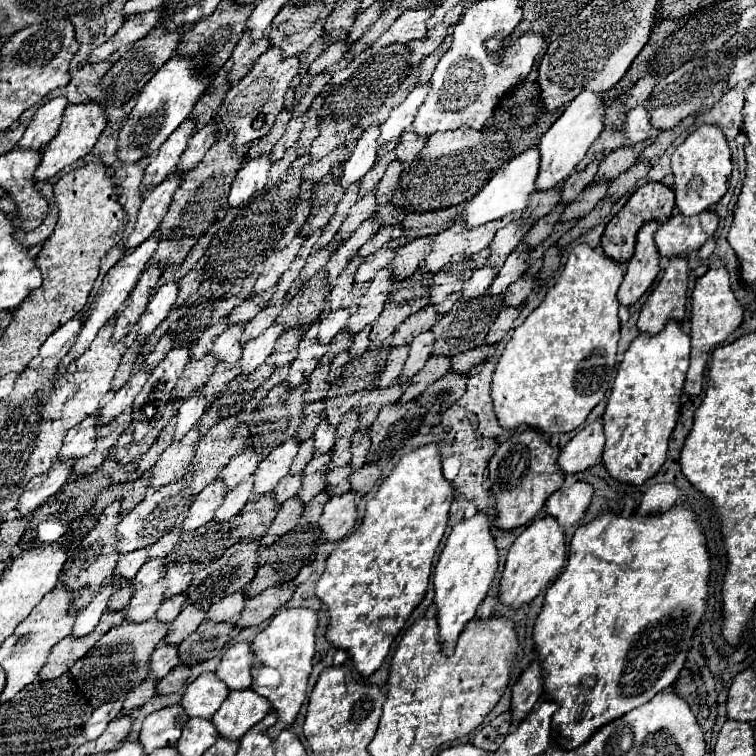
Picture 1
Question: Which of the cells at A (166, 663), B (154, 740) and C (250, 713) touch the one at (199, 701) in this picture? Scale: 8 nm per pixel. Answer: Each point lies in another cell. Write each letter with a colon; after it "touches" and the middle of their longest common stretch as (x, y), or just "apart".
A: apart
B: touches (184, 710)
C: touches (221, 704)

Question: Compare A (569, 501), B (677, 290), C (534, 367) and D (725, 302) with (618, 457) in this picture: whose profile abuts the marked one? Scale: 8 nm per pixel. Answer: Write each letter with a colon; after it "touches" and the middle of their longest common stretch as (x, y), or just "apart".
A: apart
B: touches (662, 327)
C: touches (615, 372)
D: touches (689, 363)

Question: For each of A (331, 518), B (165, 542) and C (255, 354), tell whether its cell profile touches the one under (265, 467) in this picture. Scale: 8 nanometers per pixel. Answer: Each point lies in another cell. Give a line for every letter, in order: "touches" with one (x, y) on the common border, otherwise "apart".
A: apart
B: apart
C: apart

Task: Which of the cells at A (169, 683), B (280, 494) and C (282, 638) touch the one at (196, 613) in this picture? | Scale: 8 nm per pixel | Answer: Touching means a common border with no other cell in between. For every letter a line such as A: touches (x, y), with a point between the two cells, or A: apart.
A: apart
B: apart
C: apart

